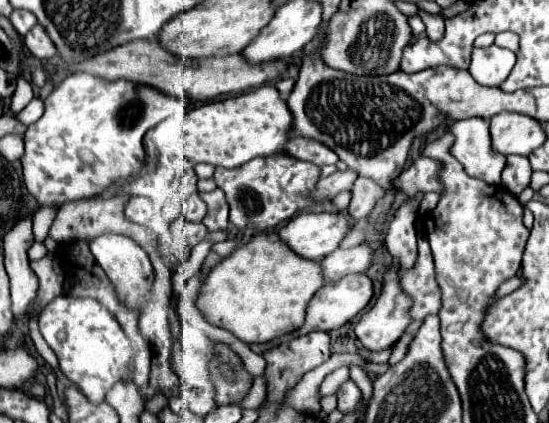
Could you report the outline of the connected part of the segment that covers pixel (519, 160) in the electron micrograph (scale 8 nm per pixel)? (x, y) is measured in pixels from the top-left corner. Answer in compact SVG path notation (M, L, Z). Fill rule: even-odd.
M507 156L501 186L517 196L517 194L521 194L521 190L525 190L529 186L531 172L533 170L531 170L527 158L523 158L523 156Z

